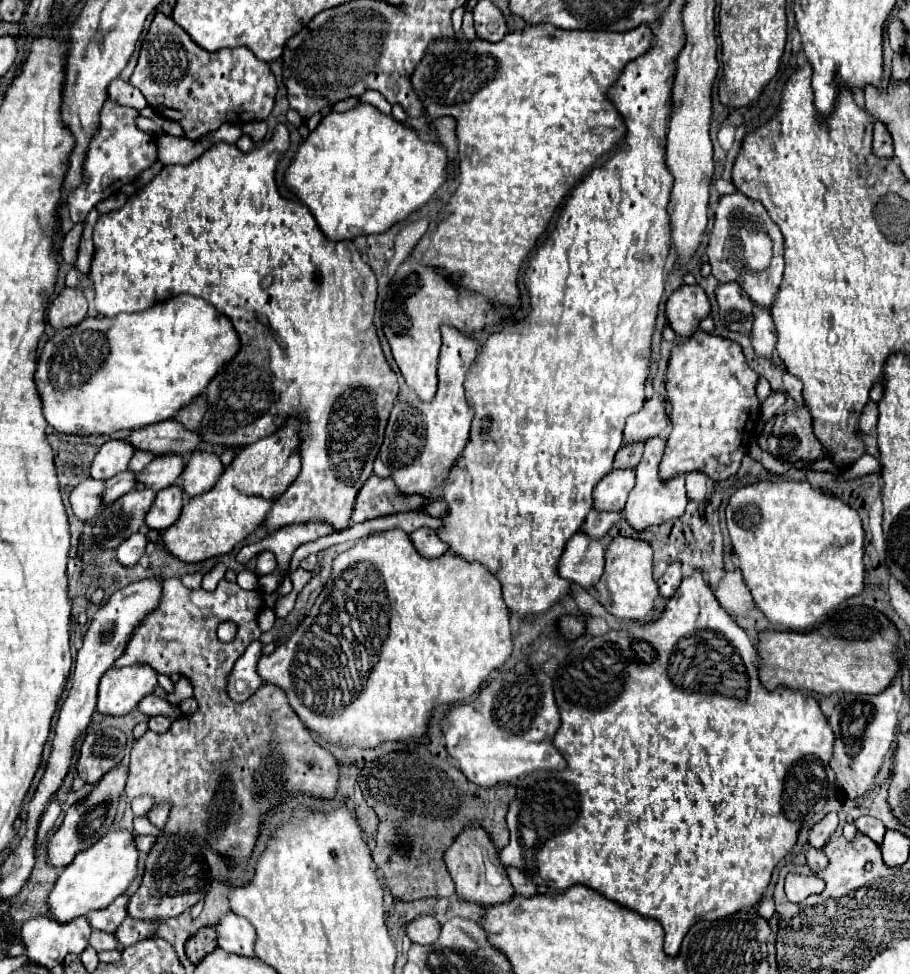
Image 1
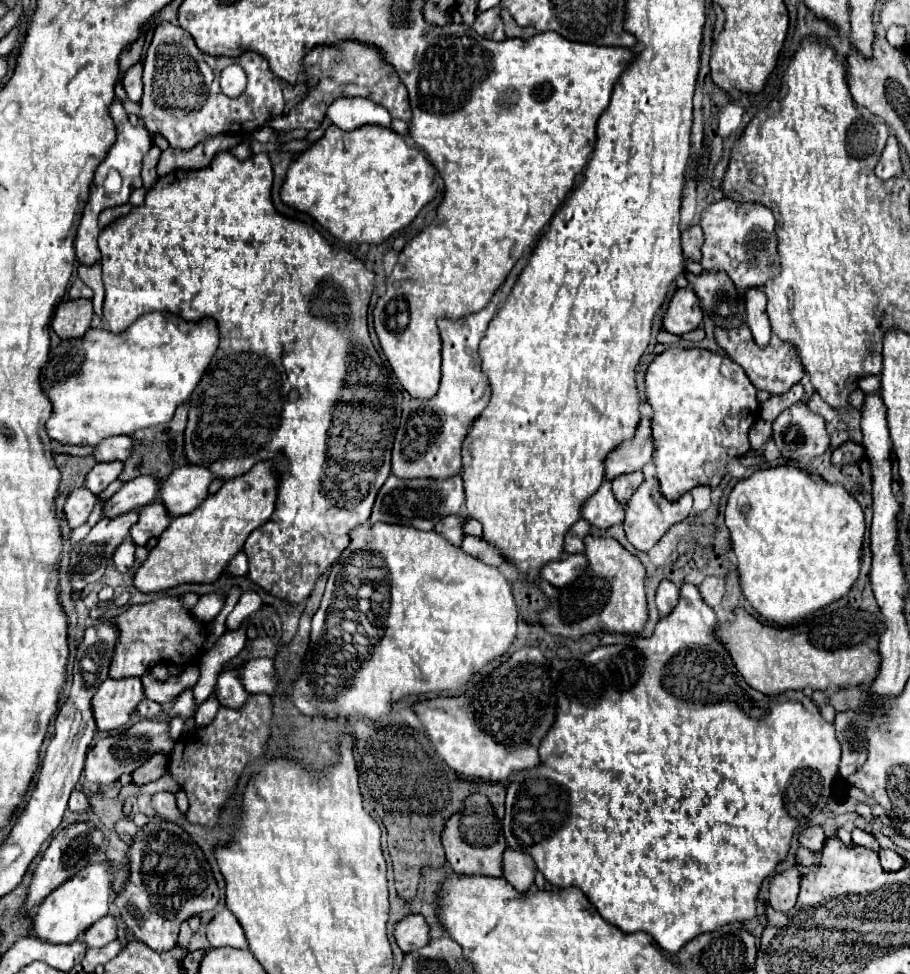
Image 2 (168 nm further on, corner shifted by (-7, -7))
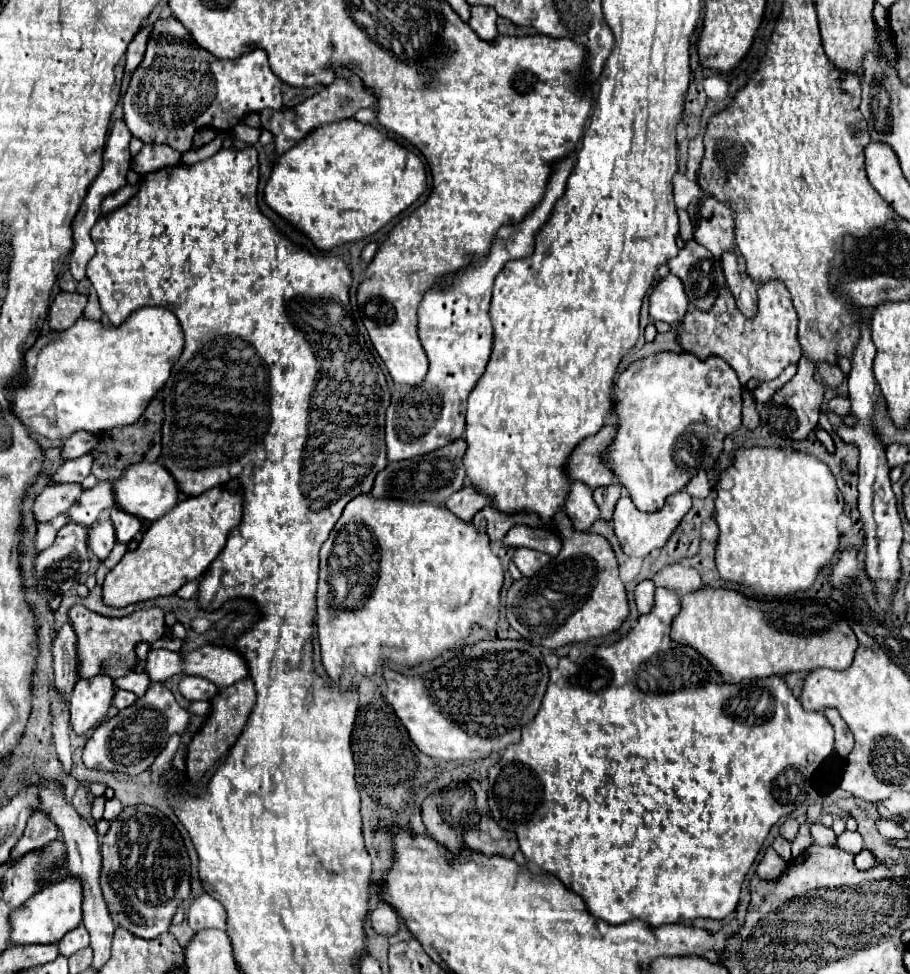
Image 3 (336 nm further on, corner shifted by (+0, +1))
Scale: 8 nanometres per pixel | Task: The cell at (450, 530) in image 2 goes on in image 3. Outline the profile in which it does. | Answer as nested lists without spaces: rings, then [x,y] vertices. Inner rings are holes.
[[[463,486],[459,492],[455,492],[447,502],[445,502],[445,506],[453,512],[453,514],[457,514],[461,520],[473,520],[473,516],[481,510],[481,508],[485,508],[485,506],[489,506],[489,500],[485,500],[485,496],[481,496],[481,492],[473,492],[473,488],[469,488],[469,486]]]

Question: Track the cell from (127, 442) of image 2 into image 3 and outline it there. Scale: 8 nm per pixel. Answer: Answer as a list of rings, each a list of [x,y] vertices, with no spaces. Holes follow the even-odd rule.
[[[75,432],[73,436],[69,436],[69,440],[63,442],[61,458],[73,460],[73,458],[79,458],[83,454],[89,454],[97,446],[97,442],[99,442],[99,438],[91,432]]]

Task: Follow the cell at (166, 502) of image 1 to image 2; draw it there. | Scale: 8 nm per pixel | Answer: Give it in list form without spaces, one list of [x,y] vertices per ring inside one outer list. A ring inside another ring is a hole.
[[[160,502],[146,504],[140,508],[140,518],[132,526],[130,536],[138,546],[144,546],[150,538],[158,538],[164,532],[164,528],[168,528],[170,522],[172,522],[172,516],[164,512],[164,504]]]

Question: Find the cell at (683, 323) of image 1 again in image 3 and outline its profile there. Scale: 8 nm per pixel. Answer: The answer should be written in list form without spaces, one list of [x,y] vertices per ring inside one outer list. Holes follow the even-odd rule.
[[[667,274],[649,296],[649,314],[653,320],[667,324],[677,324],[687,312],[687,294],[681,280],[673,274]]]

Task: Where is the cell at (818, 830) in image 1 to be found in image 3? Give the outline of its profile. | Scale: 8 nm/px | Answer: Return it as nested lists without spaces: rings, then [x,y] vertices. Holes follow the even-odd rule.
[[[787,818],[781,826],[779,826],[779,836],[783,836],[785,840],[793,840],[797,836],[797,830],[799,830],[799,824],[795,818]]]

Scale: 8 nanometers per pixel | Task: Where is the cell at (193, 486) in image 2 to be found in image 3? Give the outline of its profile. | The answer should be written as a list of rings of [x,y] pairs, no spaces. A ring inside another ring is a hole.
[[[141,460],[141,462],[129,464],[125,468],[125,472],[121,474],[121,478],[113,482],[113,496],[115,496],[115,508],[153,522],[159,516],[167,514],[169,508],[173,508],[177,504],[179,488],[177,488],[173,476],[163,466],[159,466],[157,462]]]

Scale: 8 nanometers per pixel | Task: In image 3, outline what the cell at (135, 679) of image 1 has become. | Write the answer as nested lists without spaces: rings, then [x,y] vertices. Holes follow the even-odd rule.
[[[107,674],[77,680],[71,694],[71,728],[75,734],[85,736],[91,728],[107,718],[115,694],[113,680]]]

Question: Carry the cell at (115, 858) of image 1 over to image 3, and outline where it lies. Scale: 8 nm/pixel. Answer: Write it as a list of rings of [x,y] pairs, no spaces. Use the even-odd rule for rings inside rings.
[[[67,876],[65,880],[45,886],[31,900],[27,900],[21,908],[17,908],[17,912],[11,912],[9,940],[13,944],[55,944],[59,942],[69,930],[81,924],[81,902],[83,902],[83,888],[75,876]]]

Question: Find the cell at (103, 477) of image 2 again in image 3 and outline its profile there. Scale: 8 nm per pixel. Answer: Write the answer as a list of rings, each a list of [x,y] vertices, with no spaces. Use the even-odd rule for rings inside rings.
[[[85,454],[75,460],[67,460],[51,474],[51,482],[53,484],[81,484],[91,474],[91,464],[93,464],[91,454]]]

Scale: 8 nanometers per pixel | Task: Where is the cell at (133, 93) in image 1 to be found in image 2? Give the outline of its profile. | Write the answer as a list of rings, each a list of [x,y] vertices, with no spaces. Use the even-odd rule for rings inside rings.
[[[140,62],[134,64],[126,72],[126,76],[122,78],[122,86],[124,86],[126,94],[128,94],[128,100],[140,102],[140,98],[142,98],[142,64]]]

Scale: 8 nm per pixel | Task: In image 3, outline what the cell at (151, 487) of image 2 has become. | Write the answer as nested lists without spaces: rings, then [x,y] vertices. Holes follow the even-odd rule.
[[[97,482],[93,488],[83,490],[83,494],[77,498],[77,504],[73,504],[73,508],[65,512],[65,516],[71,524],[91,526],[99,518],[99,512],[113,508],[113,504],[113,488],[109,486],[109,482]]]

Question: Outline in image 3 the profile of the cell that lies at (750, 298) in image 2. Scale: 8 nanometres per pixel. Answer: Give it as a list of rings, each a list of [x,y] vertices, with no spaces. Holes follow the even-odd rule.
[[[725,252],[725,256],[721,256],[721,264],[723,264],[727,286],[737,300],[737,308],[745,316],[755,316],[757,286],[753,284],[753,280],[749,280],[743,256],[739,252]]]

